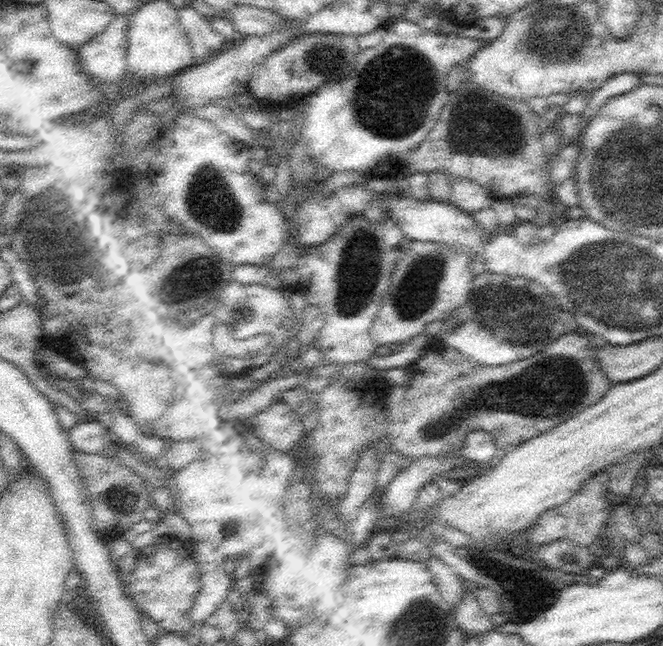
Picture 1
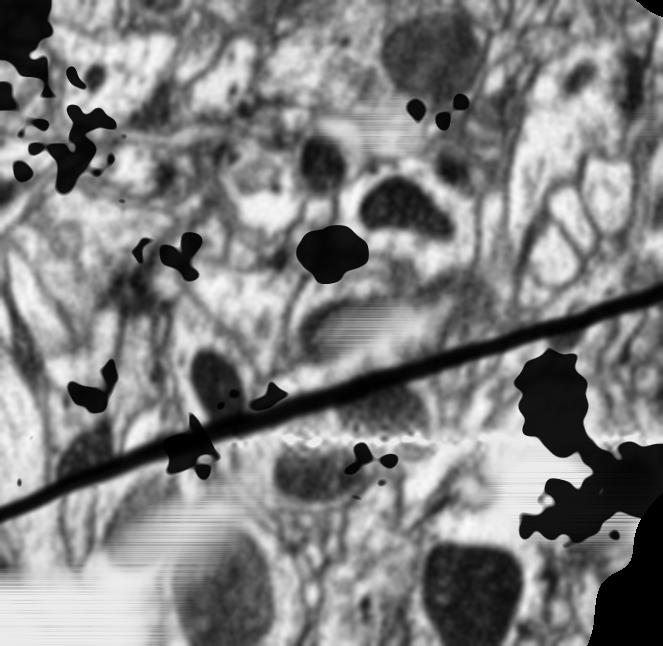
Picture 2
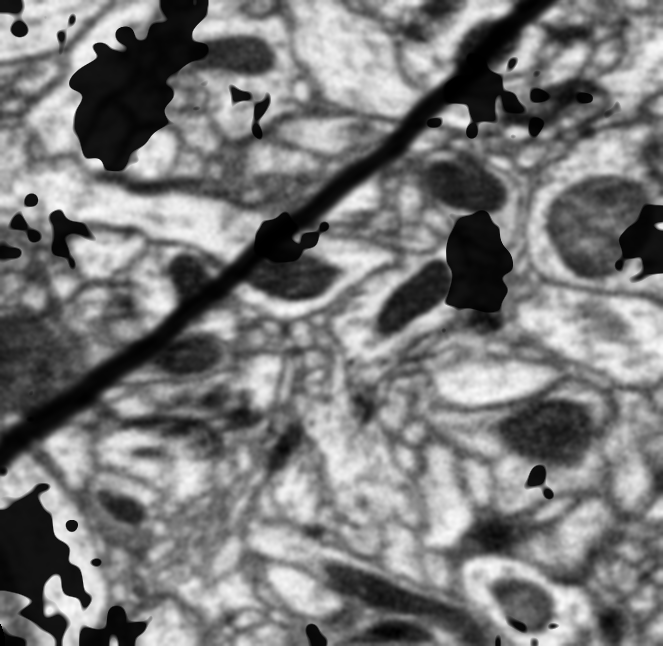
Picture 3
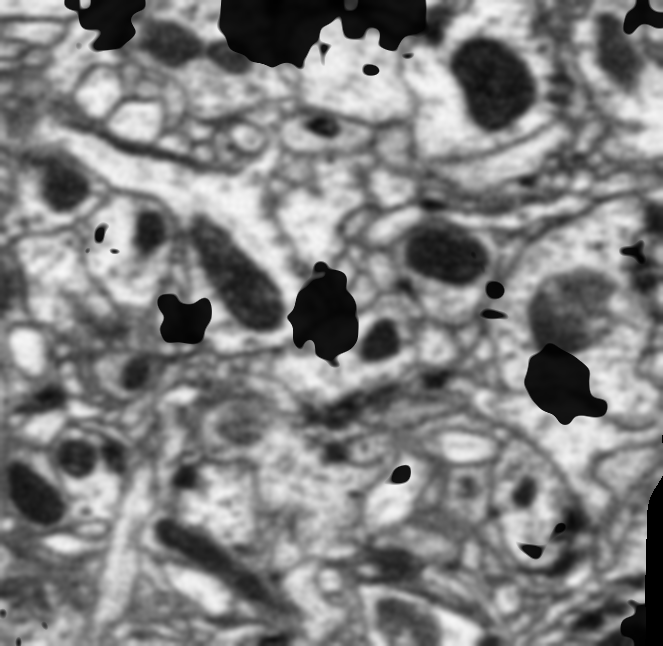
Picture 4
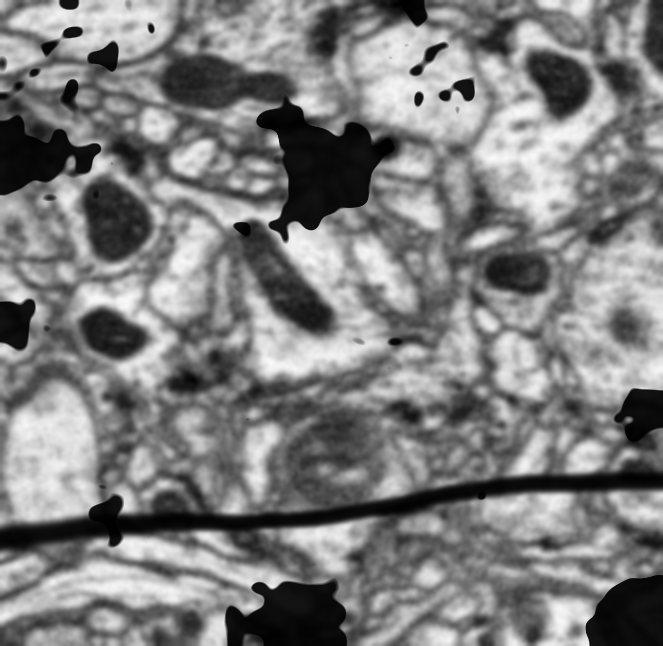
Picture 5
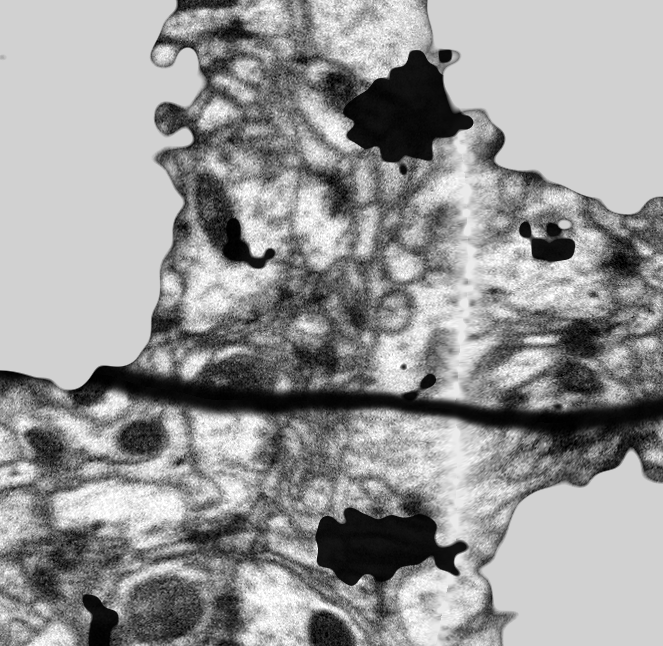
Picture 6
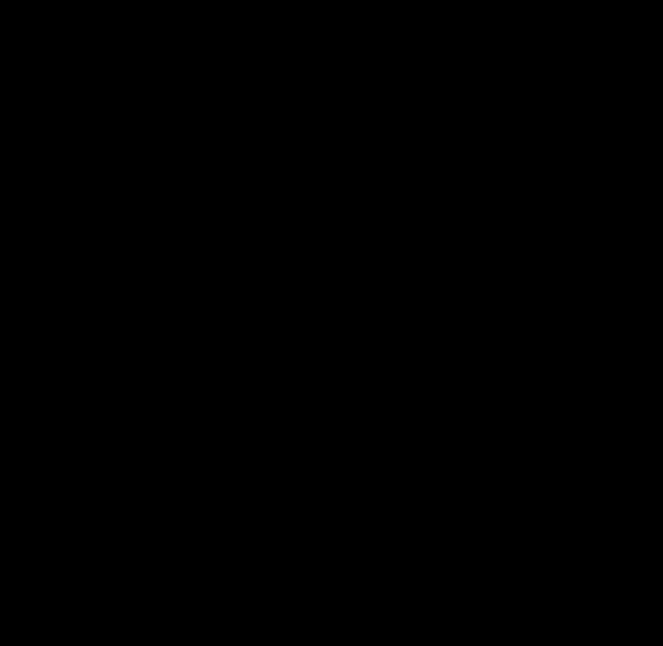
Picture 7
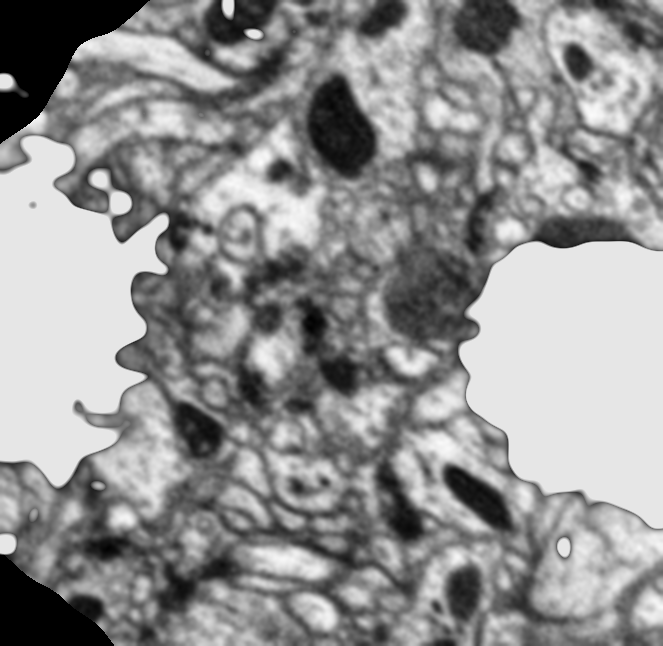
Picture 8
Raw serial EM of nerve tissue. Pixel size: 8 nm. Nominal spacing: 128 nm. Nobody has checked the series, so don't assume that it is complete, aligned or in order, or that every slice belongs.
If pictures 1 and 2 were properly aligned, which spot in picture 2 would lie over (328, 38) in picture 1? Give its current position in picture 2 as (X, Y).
(471, 373)

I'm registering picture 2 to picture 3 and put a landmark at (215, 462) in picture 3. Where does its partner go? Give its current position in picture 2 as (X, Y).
(200, 119)

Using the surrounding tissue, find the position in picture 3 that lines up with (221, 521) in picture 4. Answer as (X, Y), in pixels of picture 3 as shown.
(304, 494)

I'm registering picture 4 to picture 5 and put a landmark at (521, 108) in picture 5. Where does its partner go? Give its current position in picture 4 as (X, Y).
(458, 108)

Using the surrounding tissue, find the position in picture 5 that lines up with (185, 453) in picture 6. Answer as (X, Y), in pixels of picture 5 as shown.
(273, 556)

